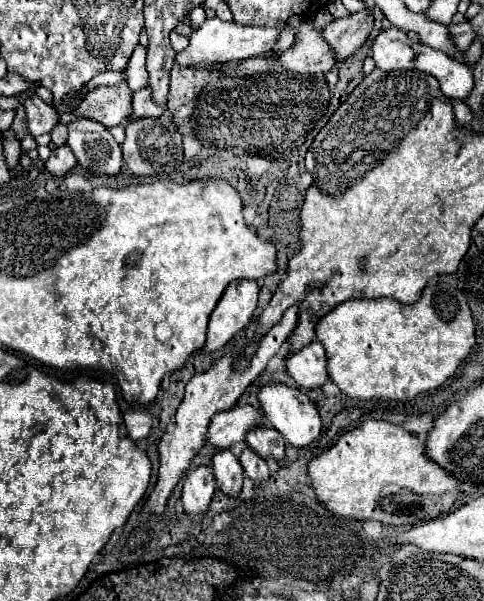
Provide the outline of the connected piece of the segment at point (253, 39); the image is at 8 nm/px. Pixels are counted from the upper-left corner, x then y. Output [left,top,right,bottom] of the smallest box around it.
[176,18,286,66]

